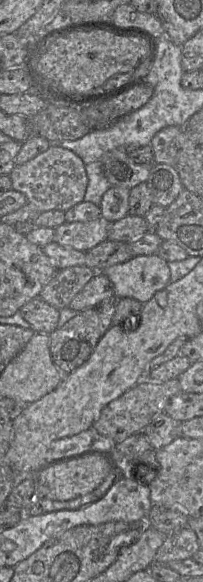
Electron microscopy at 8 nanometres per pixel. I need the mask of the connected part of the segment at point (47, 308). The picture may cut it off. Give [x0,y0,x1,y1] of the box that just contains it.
[19,296,60,334]

